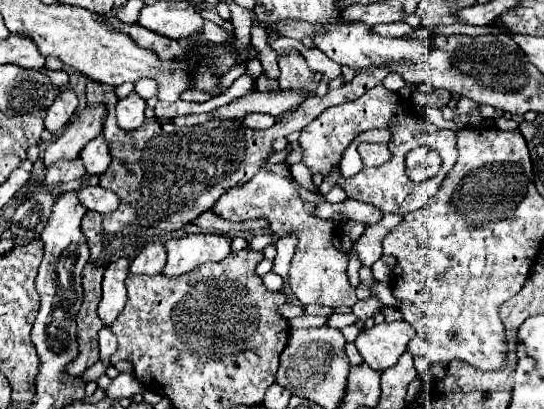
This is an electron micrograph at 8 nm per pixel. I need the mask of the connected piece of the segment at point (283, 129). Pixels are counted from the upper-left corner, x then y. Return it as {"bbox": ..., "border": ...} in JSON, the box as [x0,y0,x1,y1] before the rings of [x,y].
{"bbox":[69,68,391,376],"border":[[[369,68],[361,70],[351,82],[345,82],[341,88],[327,92],[323,98],[307,98],[297,110],[287,112],[283,120],[275,122],[267,130],[251,130],[245,126],[235,126],[231,122],[205,122],[199,126],[185,126],[179,128],[171,122],[145,122],[145,126],[125,132],[115,122],[115,88],[101,86],[101,82],[87,80],[87,104],[89,106],[105,106],[107,120],[103,124],[101,136],[109,144],[111,164],[105,174],[99,176],[99,184],[107,190],[113,190],[119,196],[119,208],[111,214],[97,214],[89,212],[83,216],[81,228],[89,240],[91,260],[83,270],[83,290],[85,300],[77,314],[77,342],[79,342],[79,358],[69,364],[69,374],[77,376],[83,374],[89,366],[99,360],[99,344],[97,332],[103,328],[103,322],[97,318],[97,306],[101,302],[101,278],[105,266],[121,256],[131,256],[139,250],[145,242],[157,240],[167,232],[181,230],[189,222],[193,222],[201,212],[211,210],[213,202],[225,190],[233,186],[241,186],[249,182],[257,170],[261,170],[271,156],[273,140],[279,136],[289,136],[291,132],[303,130],[309,122],[313,122],[319,114],[327,108],[351,102],[363,96],[369,88],[381,84],[391,70],[383,68]]]}

